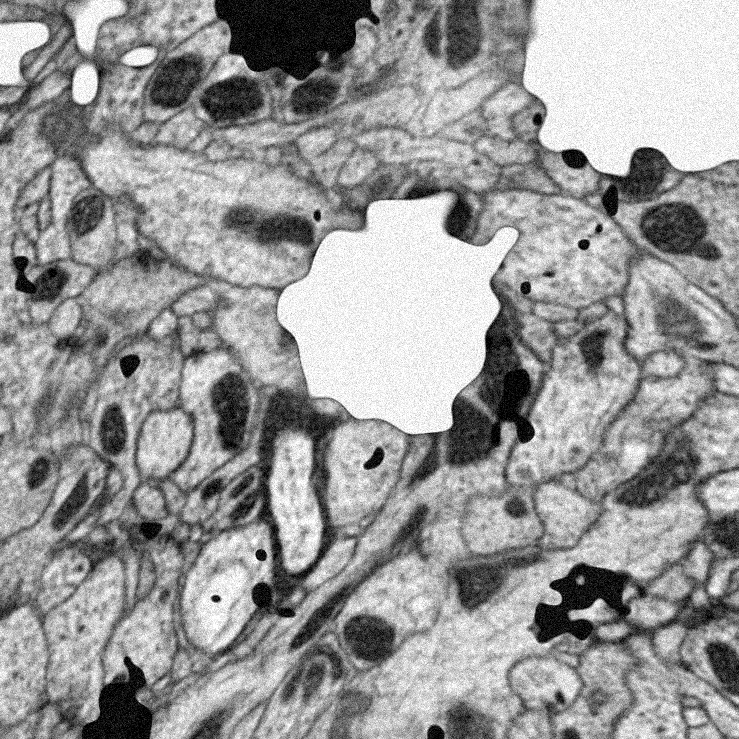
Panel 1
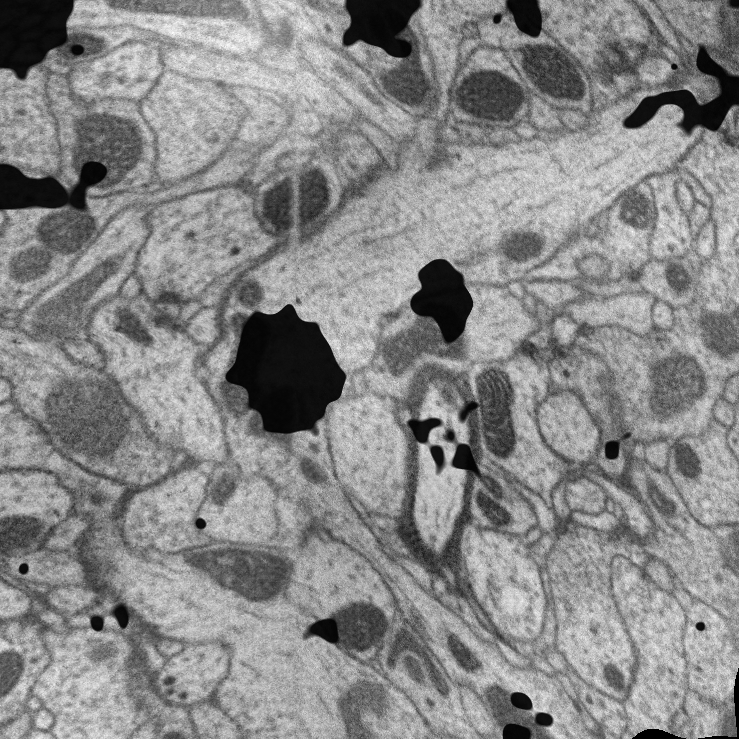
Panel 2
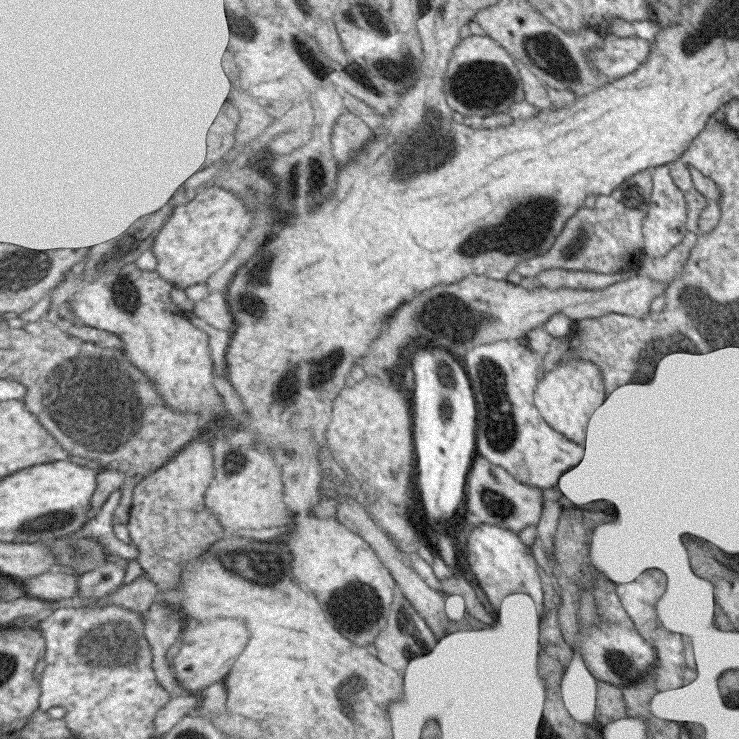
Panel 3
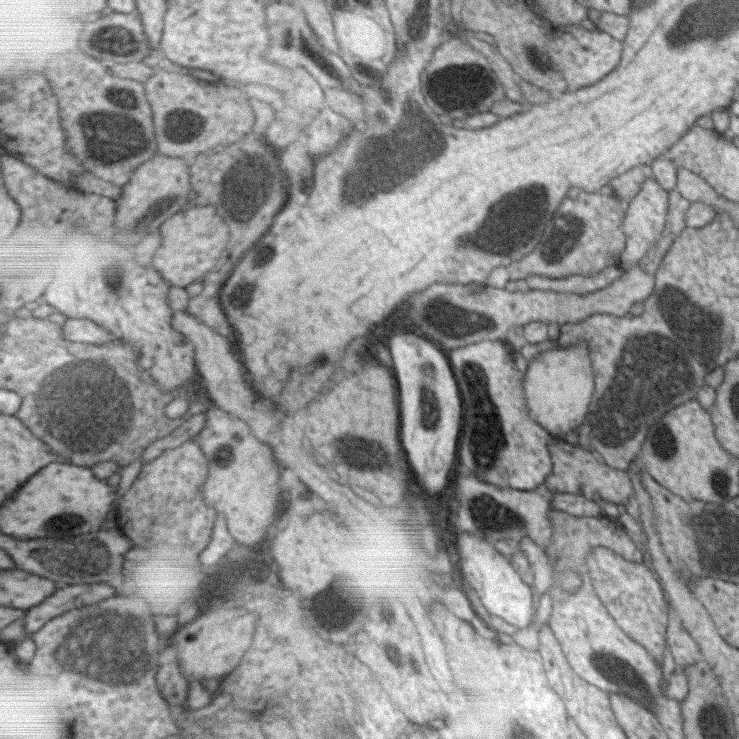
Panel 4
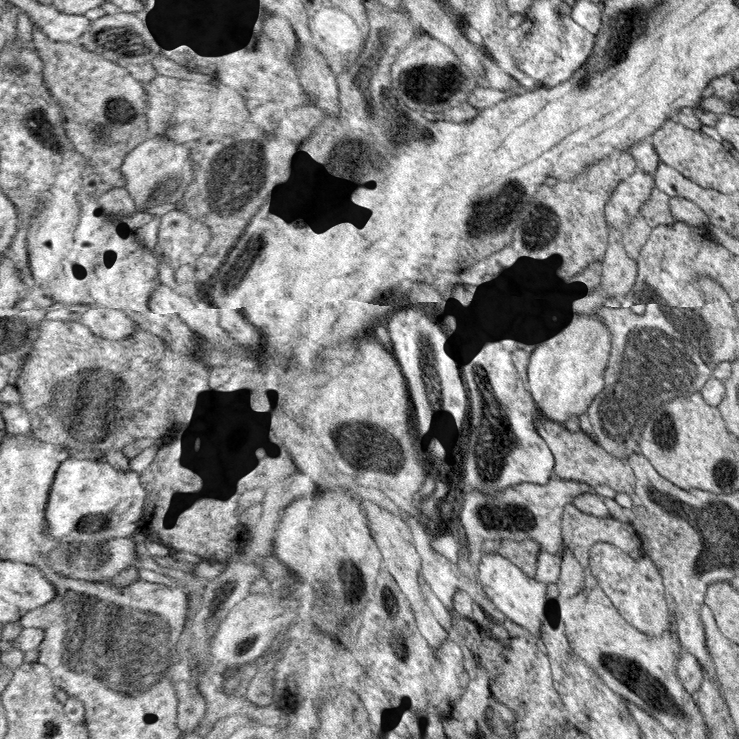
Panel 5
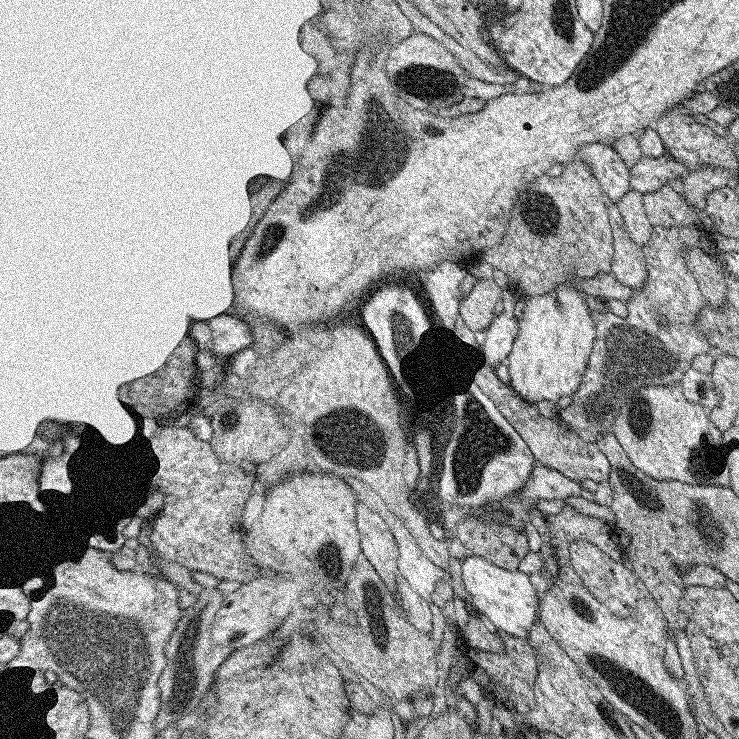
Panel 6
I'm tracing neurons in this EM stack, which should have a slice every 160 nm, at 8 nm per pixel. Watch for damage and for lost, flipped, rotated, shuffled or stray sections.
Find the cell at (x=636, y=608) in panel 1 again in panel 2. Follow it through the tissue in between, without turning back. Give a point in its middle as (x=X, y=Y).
(x=69, y=599)

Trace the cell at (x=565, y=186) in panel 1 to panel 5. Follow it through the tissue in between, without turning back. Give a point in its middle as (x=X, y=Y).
(x=182, y=111)

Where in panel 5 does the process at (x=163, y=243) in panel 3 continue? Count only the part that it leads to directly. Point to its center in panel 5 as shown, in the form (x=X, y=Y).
(x=181, y=240)

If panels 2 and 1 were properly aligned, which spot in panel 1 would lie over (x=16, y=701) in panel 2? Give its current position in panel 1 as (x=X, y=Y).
(x=722, y=701)

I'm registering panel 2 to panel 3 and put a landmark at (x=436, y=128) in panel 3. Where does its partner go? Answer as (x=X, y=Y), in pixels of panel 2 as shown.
(x=428, y=135)

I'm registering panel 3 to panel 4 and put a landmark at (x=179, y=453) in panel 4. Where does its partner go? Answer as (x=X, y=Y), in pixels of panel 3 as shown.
(x=187, y=446)

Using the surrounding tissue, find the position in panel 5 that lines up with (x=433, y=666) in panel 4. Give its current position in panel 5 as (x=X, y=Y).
(x=446, y=666)

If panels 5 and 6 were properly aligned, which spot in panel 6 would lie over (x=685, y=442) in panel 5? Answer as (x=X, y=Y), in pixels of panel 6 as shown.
(x=672, y=442)

